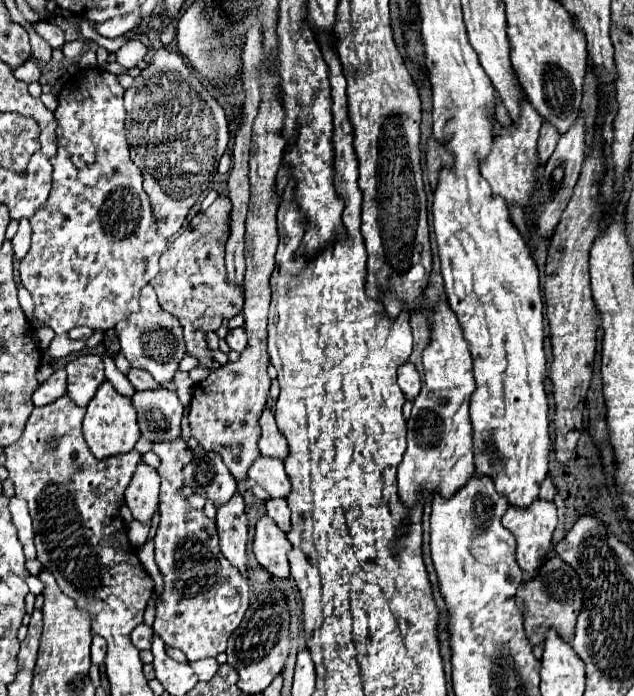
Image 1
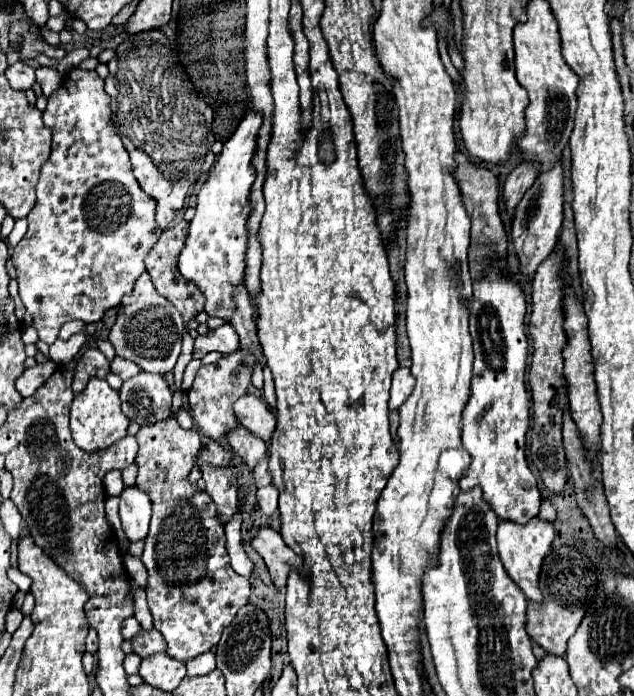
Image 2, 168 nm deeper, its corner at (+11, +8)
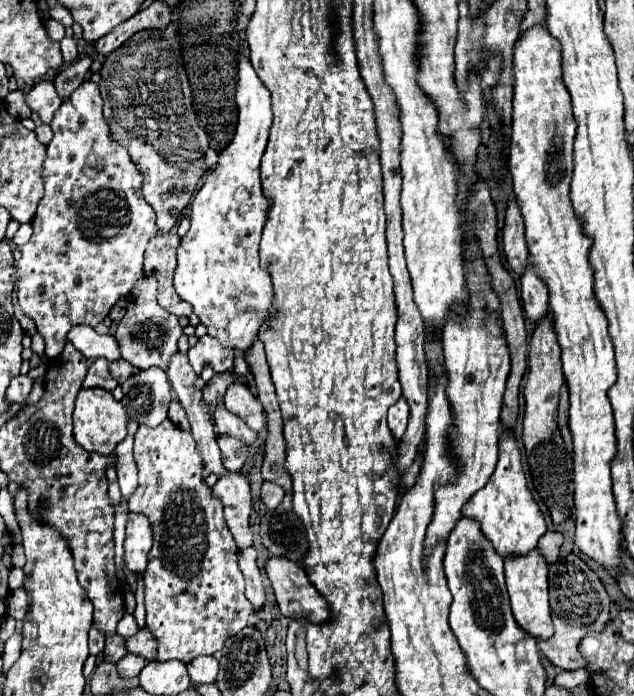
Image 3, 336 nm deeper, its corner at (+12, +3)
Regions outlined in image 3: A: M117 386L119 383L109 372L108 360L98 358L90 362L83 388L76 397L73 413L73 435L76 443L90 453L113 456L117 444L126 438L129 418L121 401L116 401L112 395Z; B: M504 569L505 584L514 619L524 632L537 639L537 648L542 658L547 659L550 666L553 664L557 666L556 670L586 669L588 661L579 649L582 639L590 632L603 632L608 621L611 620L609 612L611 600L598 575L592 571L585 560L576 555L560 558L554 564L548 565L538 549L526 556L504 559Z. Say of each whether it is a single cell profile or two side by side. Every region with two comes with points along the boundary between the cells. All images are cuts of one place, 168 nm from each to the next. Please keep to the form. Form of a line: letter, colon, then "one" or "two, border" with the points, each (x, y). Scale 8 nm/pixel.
A: two, border (83, 387), (102, 387), (111, 393)
B: two, border (549, 565), (547, 571), (548, 605), (554, 630), (547, 639), (537, 640)

